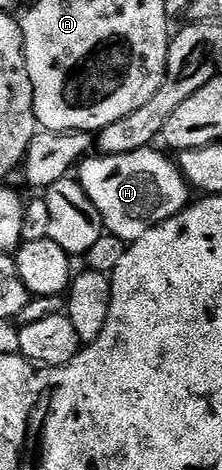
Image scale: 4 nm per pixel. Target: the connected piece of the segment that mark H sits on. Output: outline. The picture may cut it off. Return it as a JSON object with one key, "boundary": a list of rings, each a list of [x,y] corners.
{"boundary":[[[151,146],[137,152],[122,153],[120,156],[92,154],[85,157],[76,170],[77,181],[98,208],[107,233],[118,236],[126,244],[140,239],[150,228],[172,219],[190,204],[192,198],[191,187],[179,170],[179,165],[173,159],[171,161],[167,153],[164,155],[156,149]]]}

